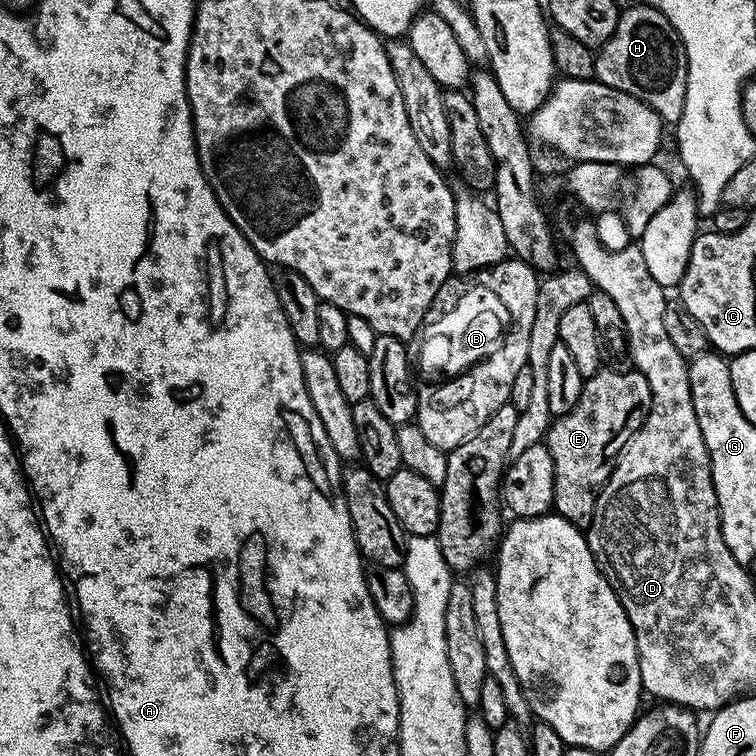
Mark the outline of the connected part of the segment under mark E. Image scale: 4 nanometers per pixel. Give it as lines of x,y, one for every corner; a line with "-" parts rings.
604,366
585,379
574,410
555,417
546,437
550,458
553,459
552,508
555,515
566,518
581,530
591,526
600,491
604,489
604,455
608,452
608,443
618,439
620,432
637,432
644,425
651,405
650,382
646,382
641,372
619,372
616,368

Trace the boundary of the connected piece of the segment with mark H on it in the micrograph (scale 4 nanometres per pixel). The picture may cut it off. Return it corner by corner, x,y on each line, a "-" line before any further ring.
642,2
621,11
614,34
596,52
595,79
650,105
668,126
676,125
682,118
687,73
688,59
680,35
670,26
666,14

